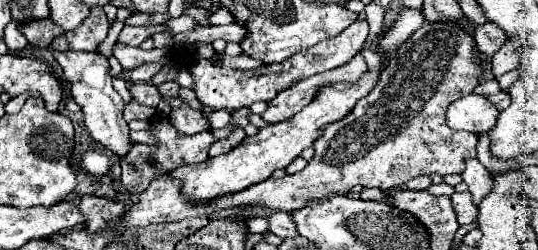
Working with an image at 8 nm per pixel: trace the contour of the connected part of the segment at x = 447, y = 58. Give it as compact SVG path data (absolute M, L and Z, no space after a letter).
M425 22L389 58L377 86L361 98L357 106L341 118L341 122L331 122L321 130L321 136L313 144L315 154L301 172L279 180L267 178L257 186L215 198L207 204L185 202L179 190L181 182L163 174L139 196L139 204L123 216L119 230L123 232L129 226L209 216L211 212L243 204L265 204L271 206L271 210L297 210L317 198L347 194L357 184L389 190L409 178L431 172L441 176L451 172L461 174L465 170L465 158L477 156L477 134L451 130L445 122L445 110L455 98L473 92L481 76L481 52L467 30L459 28L457 22Z

